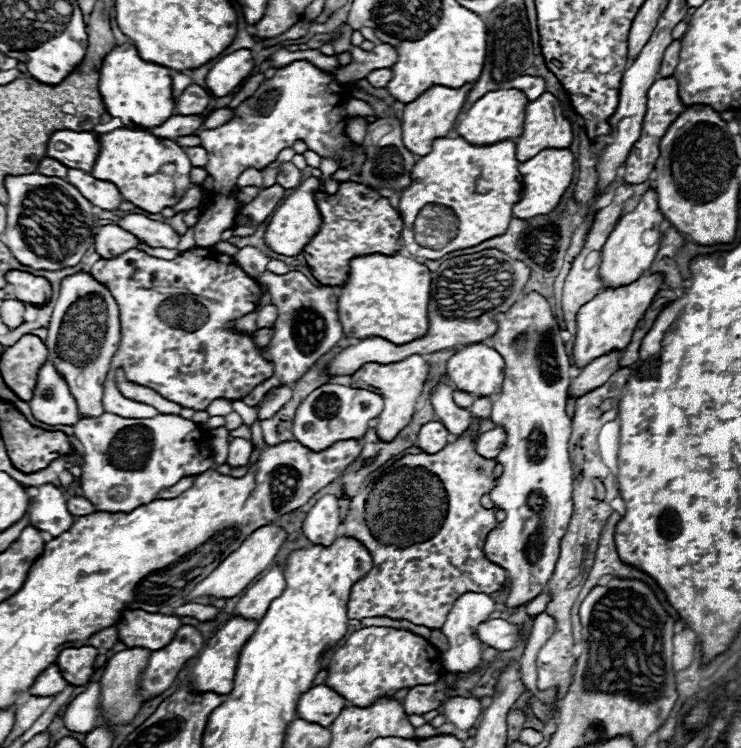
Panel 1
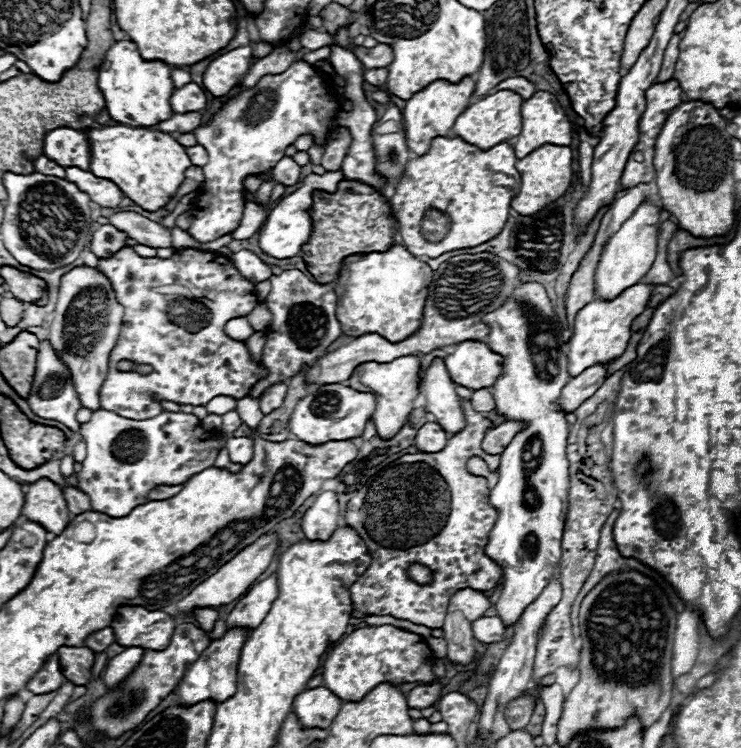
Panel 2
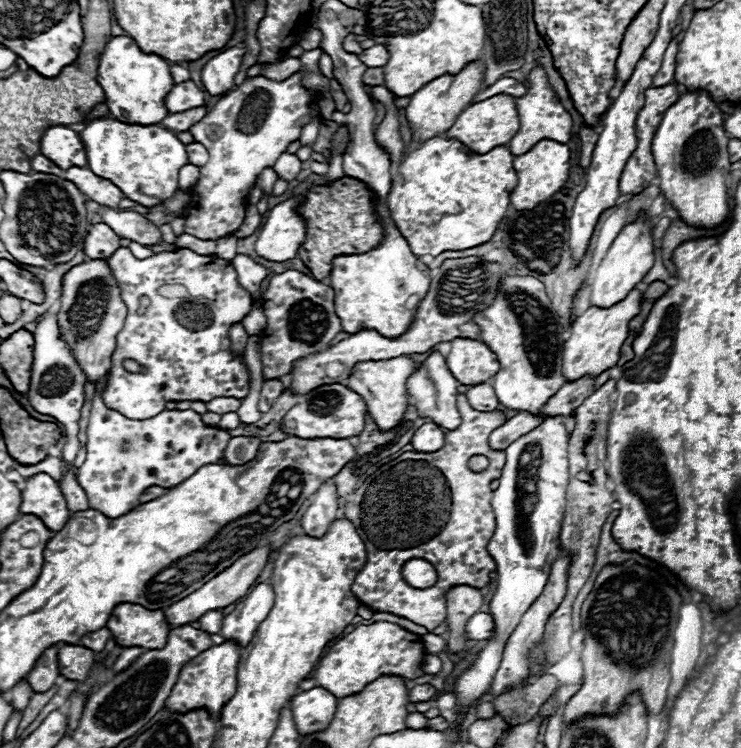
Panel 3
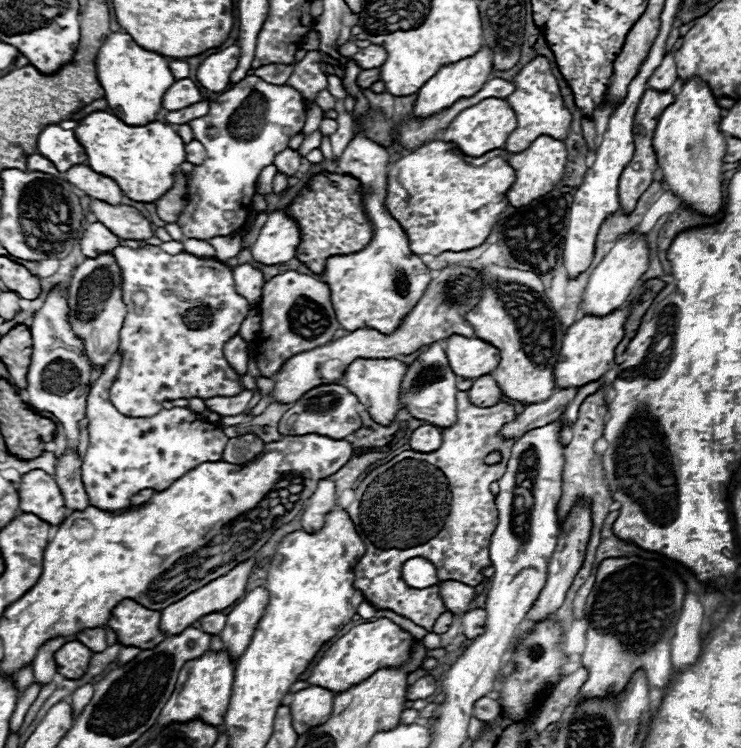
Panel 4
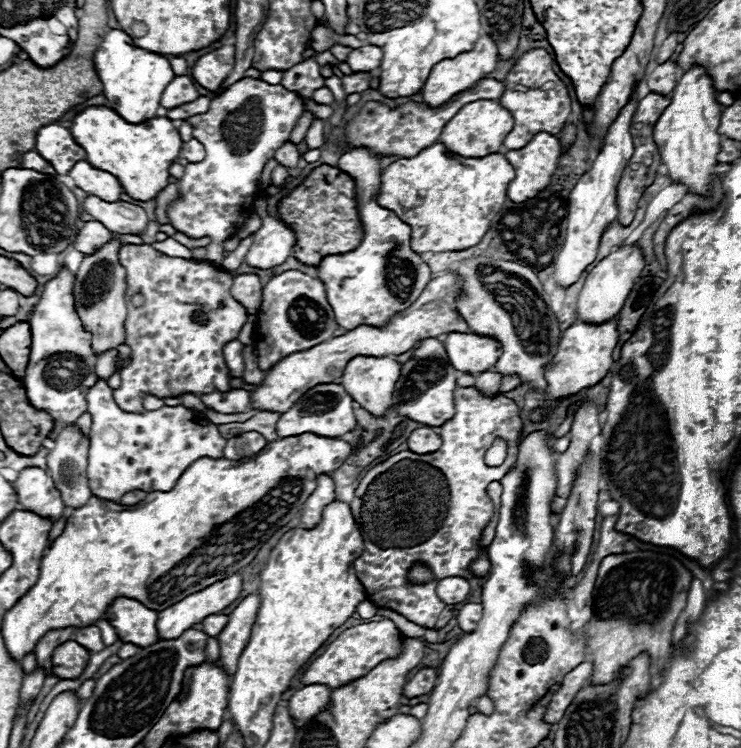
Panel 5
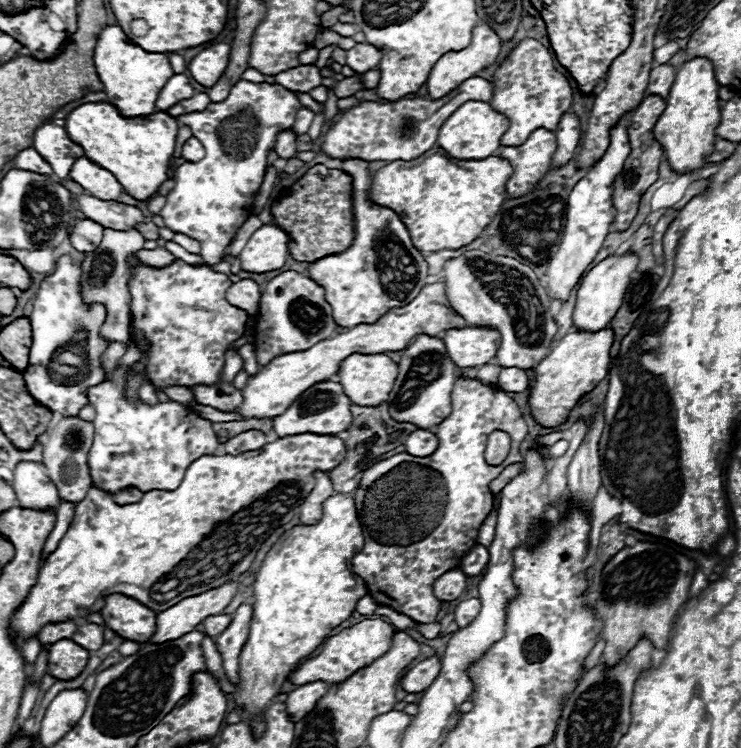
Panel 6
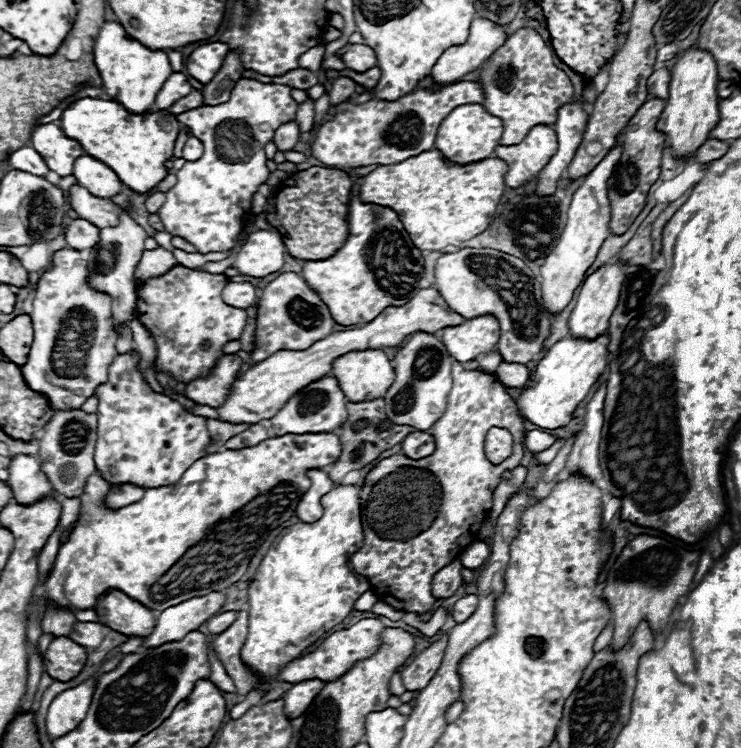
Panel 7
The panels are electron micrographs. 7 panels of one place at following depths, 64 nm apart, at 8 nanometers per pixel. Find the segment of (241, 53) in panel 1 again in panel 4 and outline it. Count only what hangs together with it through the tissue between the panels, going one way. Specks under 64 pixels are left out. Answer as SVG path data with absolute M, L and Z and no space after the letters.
M228 46L222 52L208 56L196 72L198 82L208 92L228 90L230 88L230 76L238 66L238 58L240 58L240 48L238 46Z

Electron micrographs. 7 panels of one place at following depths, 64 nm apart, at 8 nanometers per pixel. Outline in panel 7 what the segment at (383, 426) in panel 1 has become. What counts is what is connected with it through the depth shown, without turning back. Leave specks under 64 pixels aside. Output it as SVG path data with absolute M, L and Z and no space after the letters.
M382 350L348 352L332 364L332 376L350 402L384 398L394 384L394 366Z

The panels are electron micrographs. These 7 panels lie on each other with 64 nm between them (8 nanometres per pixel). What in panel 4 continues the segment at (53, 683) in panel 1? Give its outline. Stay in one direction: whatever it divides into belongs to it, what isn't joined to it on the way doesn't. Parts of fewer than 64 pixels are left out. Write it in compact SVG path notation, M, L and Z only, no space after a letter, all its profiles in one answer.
M54 638L54 640L48 640L36 654L34 662L32 662L32 672L34 672L34 682L38 682L40 686L52 682L54 674L56 674L56 660L54 660L54 654L56 650L66 644L66 638Z

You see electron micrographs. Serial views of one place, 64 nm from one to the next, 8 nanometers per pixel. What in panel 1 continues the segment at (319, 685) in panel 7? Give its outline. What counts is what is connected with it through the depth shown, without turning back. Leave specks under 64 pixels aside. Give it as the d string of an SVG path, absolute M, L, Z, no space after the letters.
M320 684L300 696L296 710L298 710L298 716L308 722L316 722L320 726L330 726L334 722L336 714L340 714L340 710L344 710L346 704L348 702L344 696L340 696L330 686Z

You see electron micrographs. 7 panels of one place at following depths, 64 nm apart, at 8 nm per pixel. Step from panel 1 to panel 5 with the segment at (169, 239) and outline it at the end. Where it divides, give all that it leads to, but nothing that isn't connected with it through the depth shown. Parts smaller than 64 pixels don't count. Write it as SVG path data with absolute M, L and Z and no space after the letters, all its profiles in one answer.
M96 196L84 200L84 210L114 234L138 234L142 236L148 224L146 212L140 206L128 202L104 202Z

